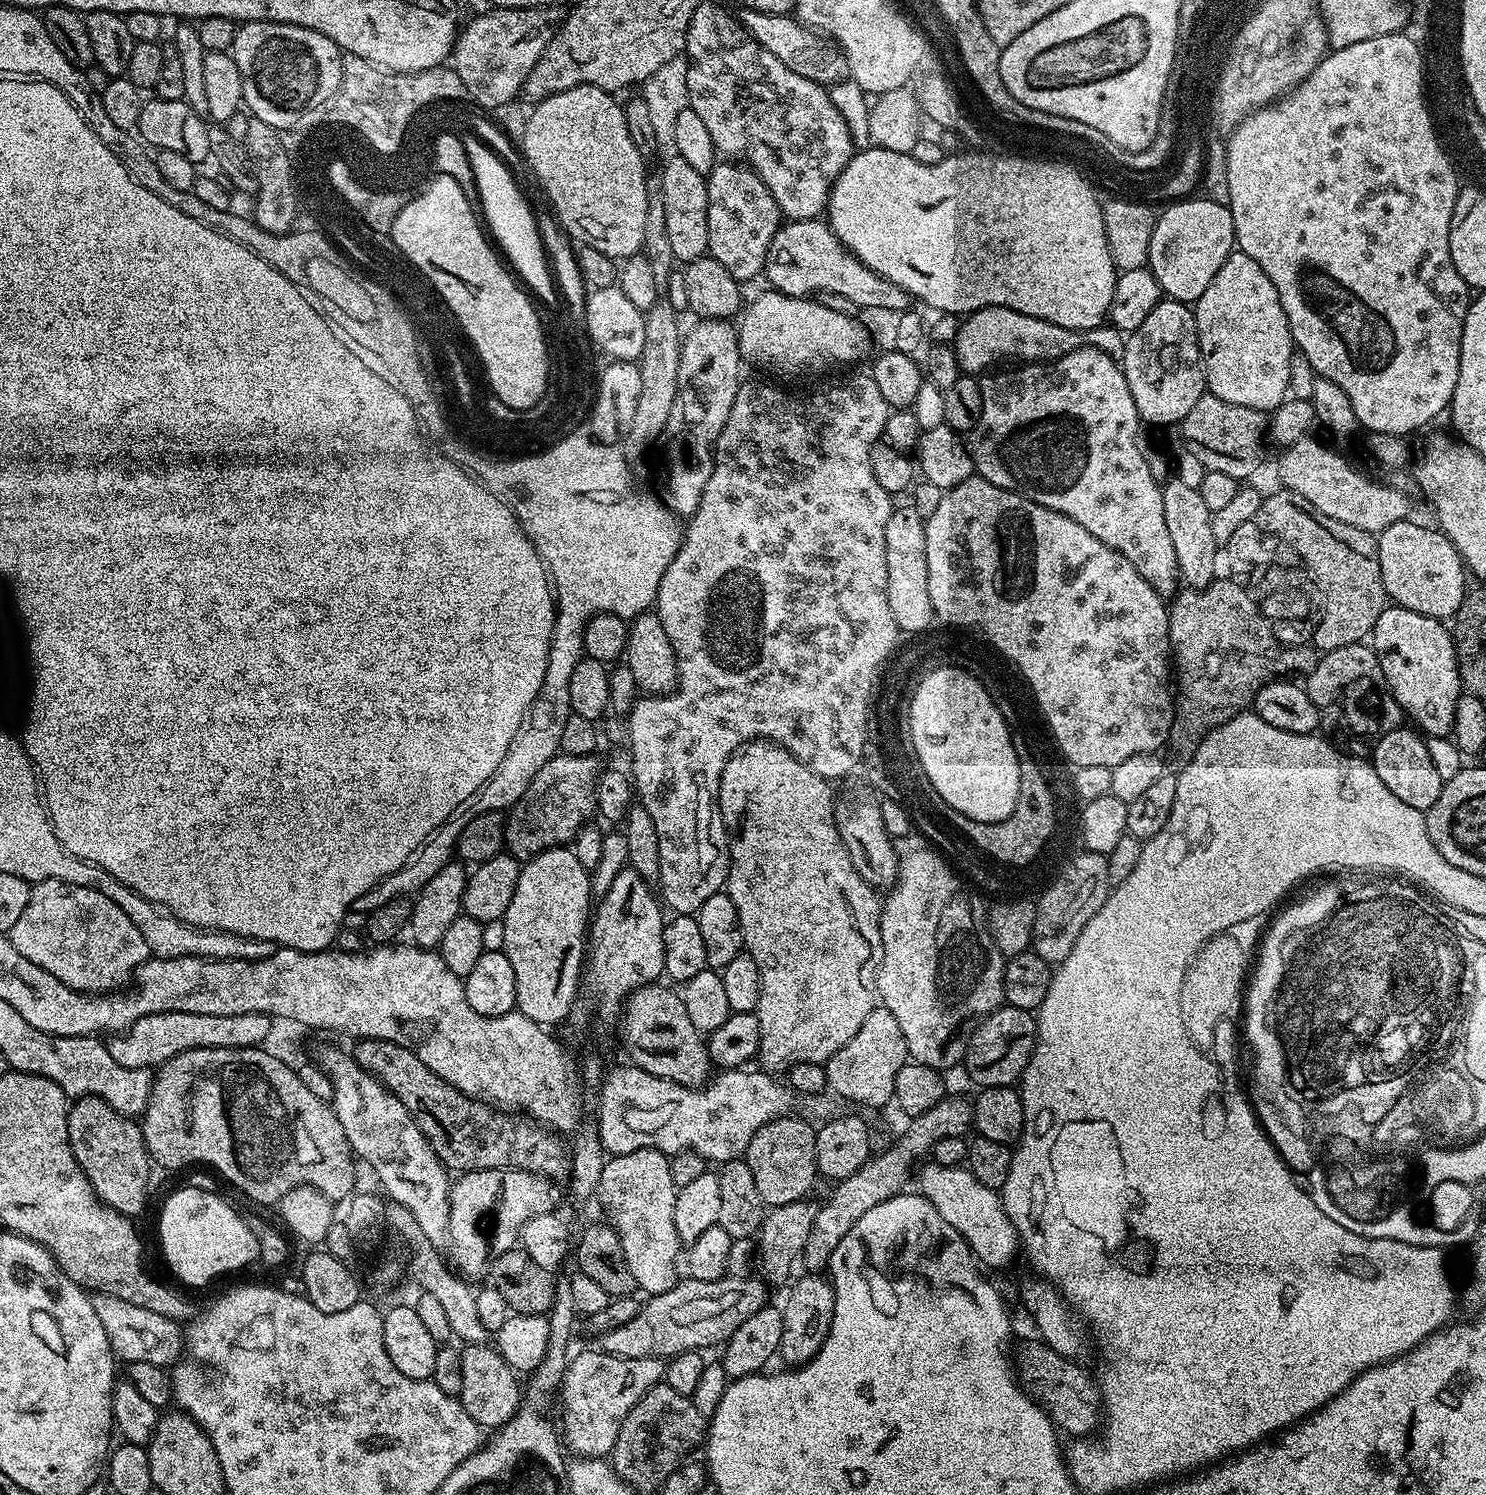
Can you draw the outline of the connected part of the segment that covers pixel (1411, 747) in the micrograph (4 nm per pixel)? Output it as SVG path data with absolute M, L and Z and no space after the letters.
M1401 726L1390 730L1390 734L1379 737L1373 743L1376 745L1370 753L1374 770L1378 770L1378 778L1382 778L1382 783L1390 789L1390 794L1402 798L1406 806L1414 806L1414 810L1423 813L1427 813L1428 808L1434 806L1434 802L1438 802L1438 794L1442 794L1445 782L1445 777L1440 776L1440 768L1436 765L1427 742L1429 743L1419 731Z

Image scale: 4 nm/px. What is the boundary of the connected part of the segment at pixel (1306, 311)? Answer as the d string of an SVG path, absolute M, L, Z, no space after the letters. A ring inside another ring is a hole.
M1391 32L1384 34L1384 38L1366 38L1366 42L1354 42L1354 46L1337 48L1329 51L1321 60L1315 75L1308 84L1301 88L1289 101L1281 104L1280 108L1268 109L1259 116L1253 116L1244 128L1234 129L1227 137L1228 140L1228 197L1226 203L1228 209L1232 211L1234 218L1234 234L1236 235L1236 248L1245 252L1262 270L1266 270L1266 278L1274 282L1274 286L1280 295L1282 310L1288 319L1292 343L1295 347L1310 360L1310 366L1316 376L1325 376L1330 382L1342 386L1342 394L1350 398L1350 406L1354 406L1354 414L1358 418L1361 429L1368 432L1381 432L1382 434L1394 434L1405 438L1411 437L1411 432L1416 432L1419 428L1424 428L1440 411L1447 409L1452 402L1454 386L1458 386L1458 362L1460 361L1460 347L1462 346L1462 326L1466 322L1466 314L1470 303L1470 289L1467 282L1454 270L1454 262L1450 258L1450 218L1454 214L1454 202L1456 201L1456 187L1452 185L1452 175L1448 172L1448 164L1444 164L1444 156L1436 152L1436 144L1432 144L1432 132L1428 132L1428 116L1424 116L1424 104L1420 104L1420 92L1426 88L1425 85L1425 62L1417 60L1416 49L1408 40L1402 39L1402 33Z

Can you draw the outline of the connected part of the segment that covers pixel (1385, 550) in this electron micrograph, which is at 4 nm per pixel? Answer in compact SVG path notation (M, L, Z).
M1399 520L1378 533L1376 549L1384 589L1393 605L1426 614L1441 622L1451 621L1464 605L1464 559L1443 532L1435 527L1415 524L1414 520Z

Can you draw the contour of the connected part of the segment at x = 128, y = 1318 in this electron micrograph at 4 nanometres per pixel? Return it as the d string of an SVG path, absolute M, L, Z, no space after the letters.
M103 1294L93 1295L92 1305L94 1314L98 1314L102 1322L102 1330L106 1330L113 1357L124 1359L128 1364L150 1362L159 1368L175 1365L181 1359L186 1348L186 1336L177 1321L165 1318L163 1314L154 1314L154 1310L146 1310L146 1306L134 1306L122 1298Z

